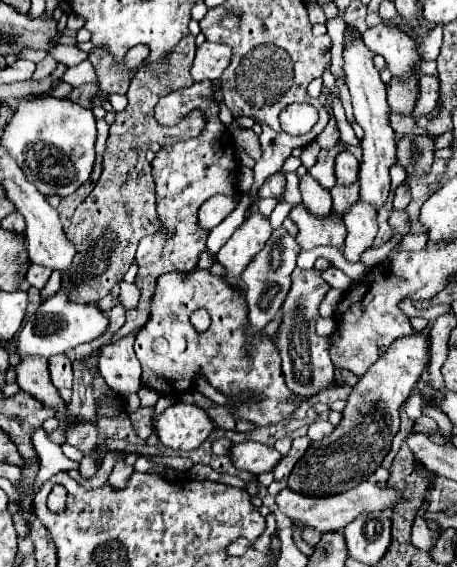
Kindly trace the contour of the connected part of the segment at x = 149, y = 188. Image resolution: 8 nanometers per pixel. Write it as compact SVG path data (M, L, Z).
M188 34L174 48L168 72L162 70L142 70L128 88L128 106L116 114L116 122L110 126L110 136L102 156L102 174L90 196L76 208L66 238L74 242L76 256L70 266L68 280L72 286L74 302L98 302L104 298L114 284L118 284L128 266L134 262L136 246L140 238L158 230L156 204L154 204L154 180L150 174L150 164L146 162L146 152L152 143L169 146L198 136L206 126L206 116L202 110L190 112L178 126L164 128L154 120L152 108L162 96L178 88L190 86L194 80L190 76L196 44L194 36Z

